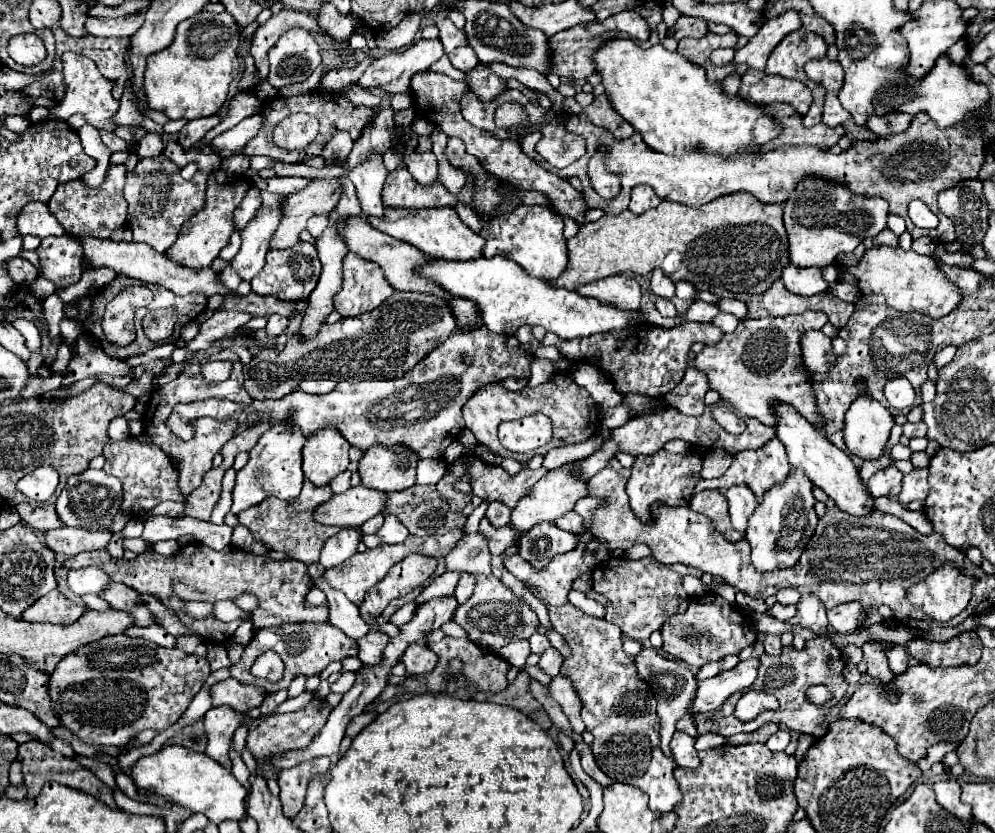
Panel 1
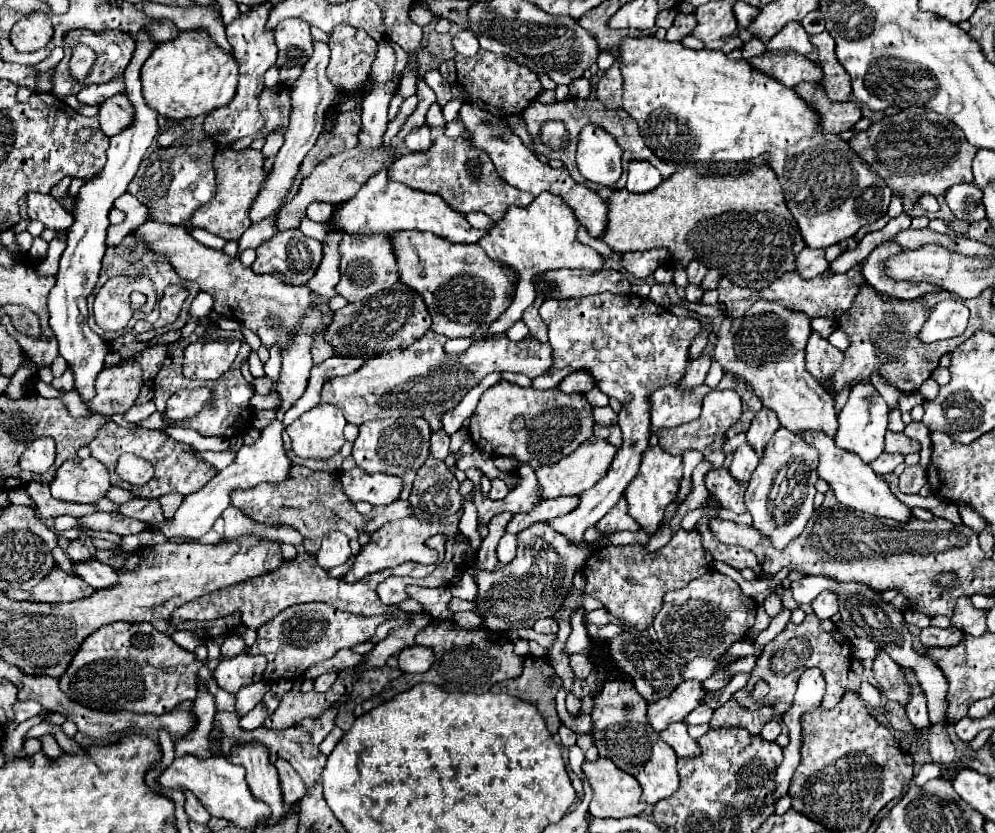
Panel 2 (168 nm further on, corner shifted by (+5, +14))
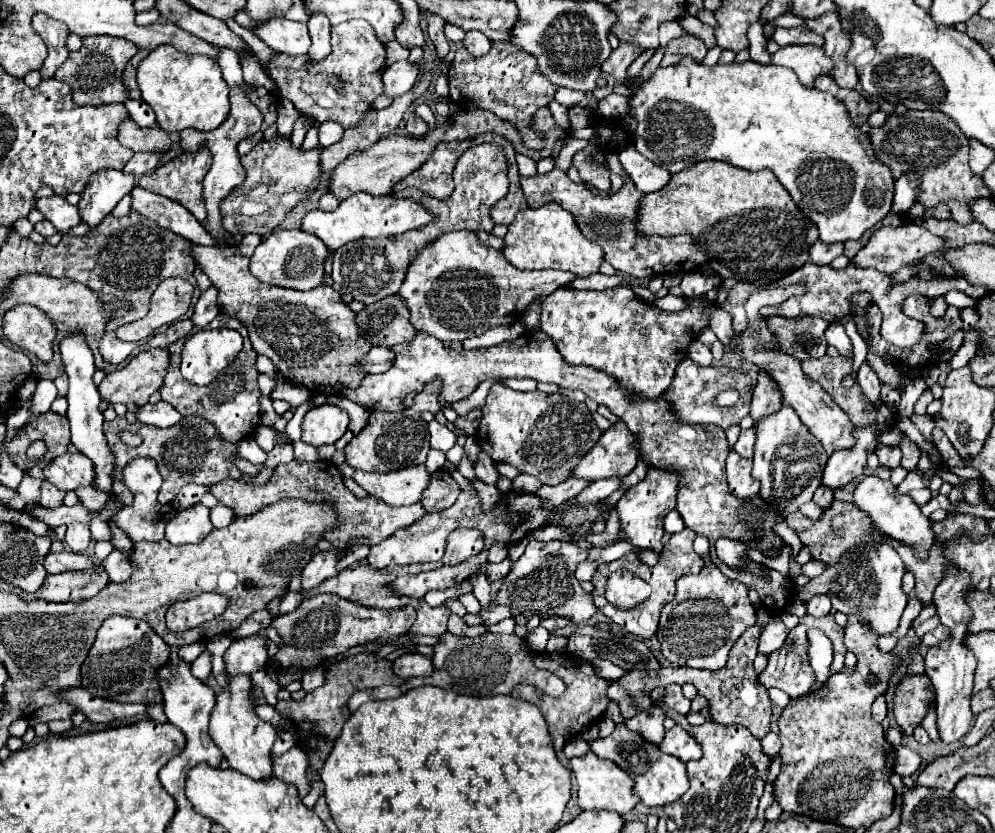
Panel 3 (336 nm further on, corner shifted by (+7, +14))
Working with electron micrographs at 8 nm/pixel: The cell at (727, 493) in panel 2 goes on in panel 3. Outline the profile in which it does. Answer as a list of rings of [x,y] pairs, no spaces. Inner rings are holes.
[[[732,450],[726,460],[726,476],[728,476],[728,486],[730,486],[732,494],[736,494],[740,498],[758,494],[760,482],[756,478],[752,478],[750,470],[752,470],[752,460],[740,458],[740,454]]]

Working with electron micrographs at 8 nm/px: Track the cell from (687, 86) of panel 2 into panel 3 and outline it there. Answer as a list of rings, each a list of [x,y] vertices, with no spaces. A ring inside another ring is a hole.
[[[682,58],[680,64],[676,64],[676,66],[658,68],[656,74],[646,84],[638,86],[636,92],[634,92],[634,96],[630,98],[630,106],[632,106],[630,114],[638,120],[638,130],[634,134],[634,144],[636,144],[636,150],[642,156],[646,156],[648,160],[652,160],[658,166],[664,166],[670,174],[676,174],[676,172],[684,170],[686,166],[692,166],[692,164],[702,162],[702,160],[722,160],[722,162],[728,162],[728,164],[732,164],[736,168],[750,170],[750,172],[768,168],[782,182],[782,186],[790,192],[792,200],[802,208],[802,212],[808,214],[808,218],[812,218],[812,222],[816,222],[816,226],[820,230],[820,240],[824,240],[824,242],[832,244],[832,242],[860,240],[866,230],[870,230],[872,226],[876,226],[892,210],[894,178],[892,178],[890,168],[876,158],[876,152],[872,148],[872,142],[870,142],[868,134],[862,132],[852,122],[850,112],[848,112],[848,108],[846,108],[844,102],[840,102],[838,98],[834,98],[830,92],[820,92],[820,90],[802,86],[800,80],[798,80],[798,76],[792,70],[788,70],[788,68],[782,68],[782,66],[762,66],[762,64],[752,62],[752,60],[748,60],[744,64],[736,64],[734,62],[734,64],[726,64],[726,66],[720,66],[720,64],[716,64],[716,66],[704,66],[704,64],[694,62],[692,58]]]

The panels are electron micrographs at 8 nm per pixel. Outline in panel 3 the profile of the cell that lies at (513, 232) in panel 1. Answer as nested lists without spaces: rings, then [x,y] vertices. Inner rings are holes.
[[[550,202],[544,208],[540,206],[540,208],[520,210],[520,214],[508,226],[508,234],[504,242],[506,242],[506,248],[504,248],[506,260],[522,270],[554,268],[554,270],[572,272],[584,278],[584,276],[600,272],[600,264],[604,260],[604,252],[600,250],[600,246],[596,246],[594,242],[588,242],[580,234],[572,214],[562,210],[562,206],[556,206],[554,202]]]

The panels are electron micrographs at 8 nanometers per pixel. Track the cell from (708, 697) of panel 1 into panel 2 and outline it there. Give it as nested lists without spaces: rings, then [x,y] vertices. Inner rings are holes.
[[[684,680],[678,688],[648,706],[648,720],[656,732],[662,732],[672,722],[682,722],[690,710],[698,708],[706,698],[706,688],[698,680]]]

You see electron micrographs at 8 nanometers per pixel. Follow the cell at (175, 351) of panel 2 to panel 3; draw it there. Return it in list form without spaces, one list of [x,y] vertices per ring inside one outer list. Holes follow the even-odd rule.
[[[230,316],[230,326],[244,336],[244,348],[234,358],[230,370],[222,372],[216,378],[216,382],[210,386],[200,388],[196,384],[190,384],[180,374],[180,350],[186,342],[186,338],[182,338],[170,346],[170,354],[172,354],[170,368],[168,368],[168,374],[164,378],[164,386],[160,388],[160,394],[162,394],[162,400],[172,404],[182,416],[196,414],[196,416],[208,418],[208,422],[212,422],[216,426],[216,430],[224,436],[224,440],[240,442],[242,438],[250,436],[260,424],[260,390],[258,390],[258,370],[256,370],[256,356],[258,354],[254,352],[254,348],[250,344],[246,326],[234,316]],[[252,422],[254,422],[254,428],[252,428]]]

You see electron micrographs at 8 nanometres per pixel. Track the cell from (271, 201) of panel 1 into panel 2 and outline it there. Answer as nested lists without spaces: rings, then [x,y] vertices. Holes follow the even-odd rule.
[[[314,42],[314,54],[306,62],[302,76],[292,84],[292,116],[290,116],[290,126],[288,126],[288,130],[284,134],[284,146],[276,154],[274,168],[268,174],[268,178],[264,180],[264,184],[260,186],[260,192],[258,192],[258,196],[254,198],[254,202],[252,202],[250,210],[248,210],[250,222],[266,220],[266,218],[270,218],[270,216],[274,216],[278,212],[278,208],[282,206],[284,198],[290,194],[290,188],[292,188],[294,178],[298,174],[300,162],[304,160],[306,152],[314,146],[318,134],[322,132],[324,112],[334,104],[334,98],[336,98],[336,86],[326,76],[328,60],[330,60],[328,44],[326,42]]]

